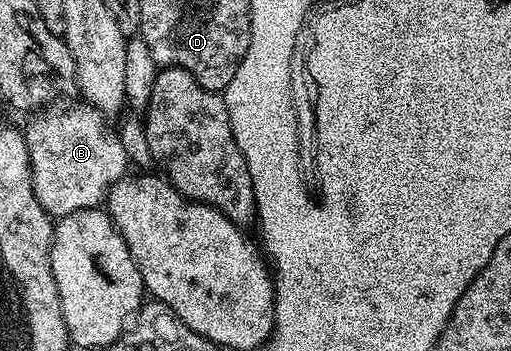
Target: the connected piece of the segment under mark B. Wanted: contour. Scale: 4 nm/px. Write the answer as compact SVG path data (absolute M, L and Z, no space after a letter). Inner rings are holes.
M78 104L71 111L47 108L36 113L35 118L25 126L25 137L29 148L31 161L31 175L33 176L33 192L37 200L41 200L41 208L50 214L52 219L58 220L67 214L94 210L102 207L107 201L108 193L128 173L129 161L125 149L119 143L114 133L107 134L104 115L89 105Z

